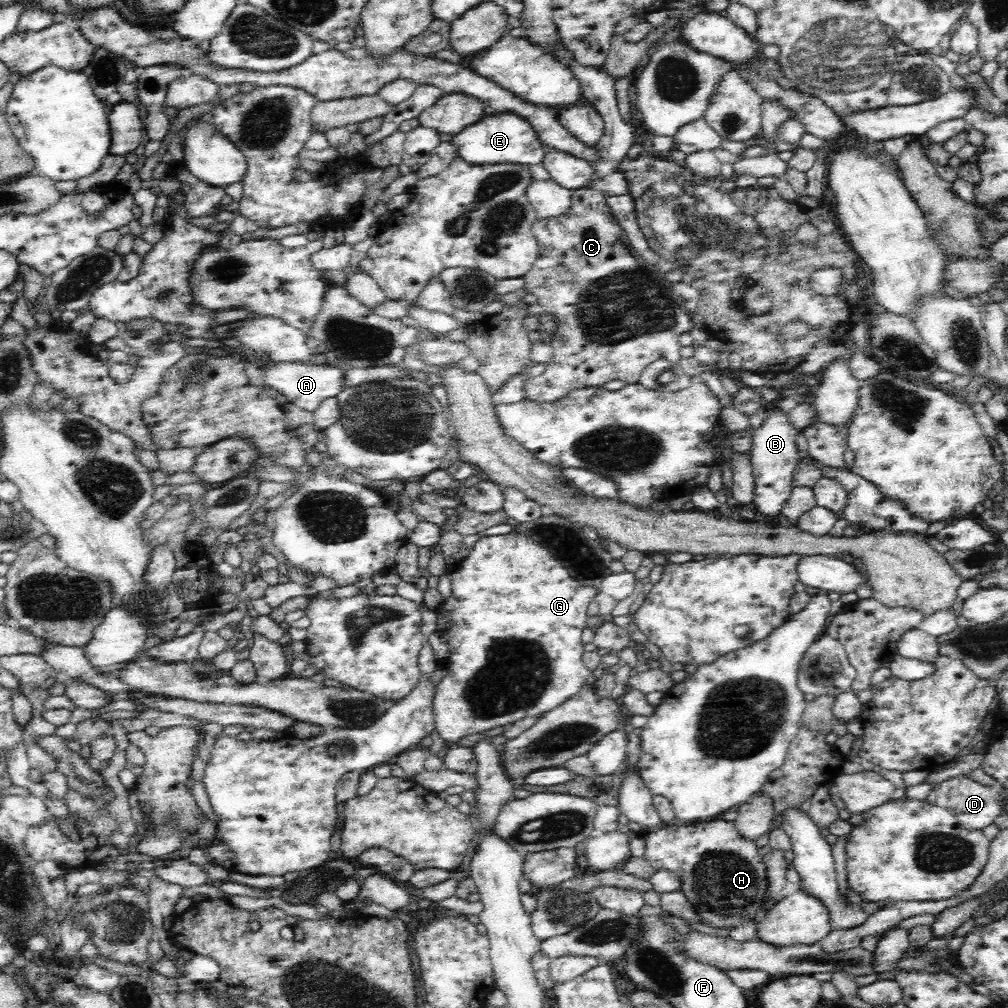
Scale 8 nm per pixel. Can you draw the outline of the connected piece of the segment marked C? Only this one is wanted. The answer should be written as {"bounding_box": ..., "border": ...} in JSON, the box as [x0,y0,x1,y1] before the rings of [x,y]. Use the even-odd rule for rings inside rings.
{"bounding_box":[523,184,695,403],"border":[[[589,184],[583,188],[575,189],[571,196],[571,205],[562,214],[555,217],[536,219],[532,223],[531,229],[534,233],[534,238],[538,241],[539,257],[534,261],[532,269],[524,276],[523,288],[528,294],[536,296],[537,304],[542,306],[542,315],[552,314],[556,318],[558,328],[556,328],[556,332],[552,333],[553,337],[549,342],[553,351],[552,361],[546,363],[544,373],[534,378],[528,377],[525,379],[524,389],[526,389],[528,400],[541,403],[556,402],[556,400],[568,398],[576,390],[582,390],[582,388],[588,386],[602,387],[606,382],[610,382],[610,380],[623,380],[628,384],[636,383],[644,368],[654,362],[664,360],[679,364],[683,360],[679,353],[681,348],[679,338],[682,334],[689,333],[695,327],[690,312],[684,307],[680,298],[672,296],[672,290],[670,290],[670,294],[660,294],[660,290],[662,290],[662,278],[658,274],[654,274],[654,278],[650,278],[648,276],[650,272],[644,272],[640,268],[640,262],[635,256],[632,256],[631,251],[628,250],[626,241],[622,238],[624,236],[623,229],[617,224],[609,212],[606,196],[589,188]]]}

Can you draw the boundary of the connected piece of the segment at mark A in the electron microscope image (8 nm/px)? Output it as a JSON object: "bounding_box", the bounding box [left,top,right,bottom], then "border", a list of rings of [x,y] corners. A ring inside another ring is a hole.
{"bounding_box":[260,362,346,413],"border":[[[268,362],[260,367],[263,368],[264,388],[280,392],[285,396],[286,402],[291,402],[306,412],[314,413],[324,400],[338,396],[346,388],[346,371],[341,366],[310,362]]]}

